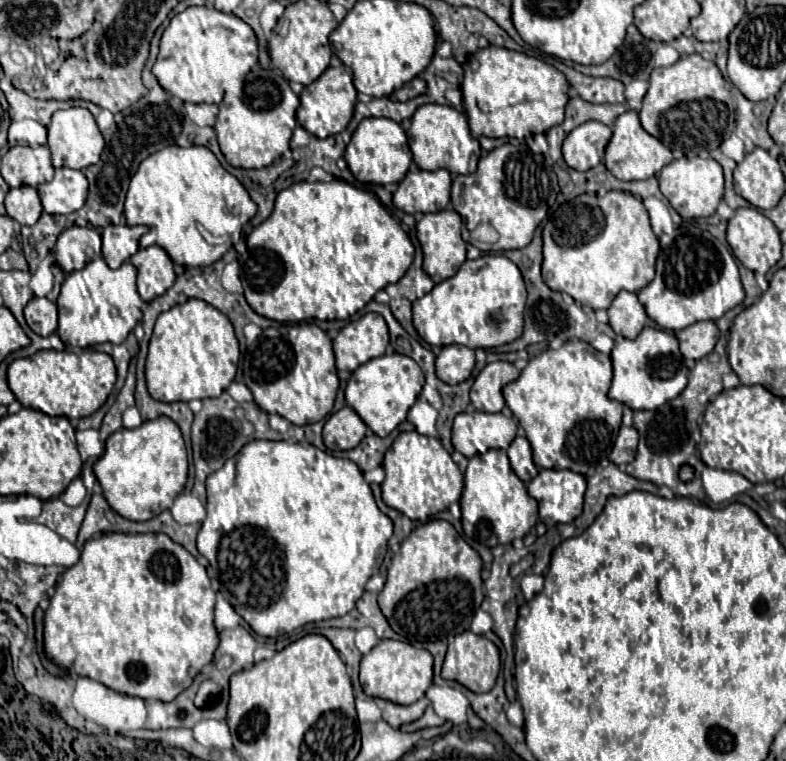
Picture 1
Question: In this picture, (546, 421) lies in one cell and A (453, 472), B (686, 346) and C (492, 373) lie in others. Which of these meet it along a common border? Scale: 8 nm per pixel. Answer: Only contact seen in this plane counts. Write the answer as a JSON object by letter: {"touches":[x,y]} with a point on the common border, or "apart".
{"A":"apart","B":"apart","C":{"touches":[505,385]}}

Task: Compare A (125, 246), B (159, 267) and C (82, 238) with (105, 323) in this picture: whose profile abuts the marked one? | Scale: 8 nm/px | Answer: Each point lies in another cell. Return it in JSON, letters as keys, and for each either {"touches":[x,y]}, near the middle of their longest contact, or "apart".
{"A":{"touches":[111,267]},"B":{"touches":[135,282]},"C":{"touches":[84,266]}}

